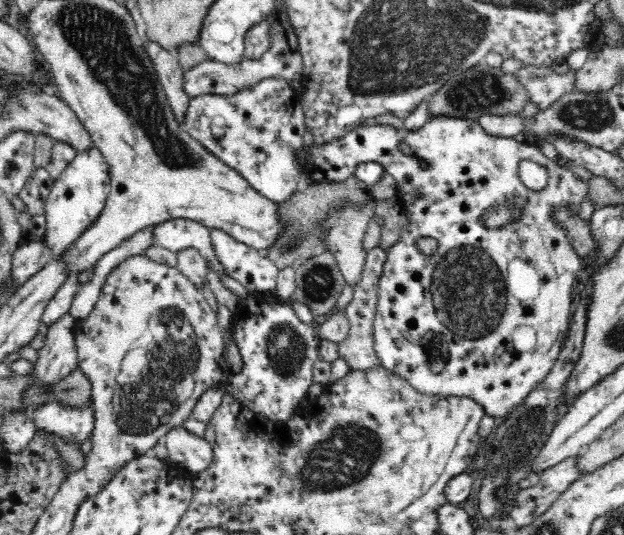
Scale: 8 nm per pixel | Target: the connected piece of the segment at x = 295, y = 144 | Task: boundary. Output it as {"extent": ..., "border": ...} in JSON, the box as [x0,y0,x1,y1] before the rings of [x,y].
{"extent":[183,78,305,204],"border":[[[267,78],[242,86],[236,94],[204,94],[191,98],[184,112],[183,128],[188,135],[198,140],[202,147],[222,160],[222,163],[238,171],[259,194],[276,204],[290,200],[298,192],[304,178],[300,158],[304,152],[303,137],[305,118],[302,114],[300,94],[296,93],[284,79]]]}

